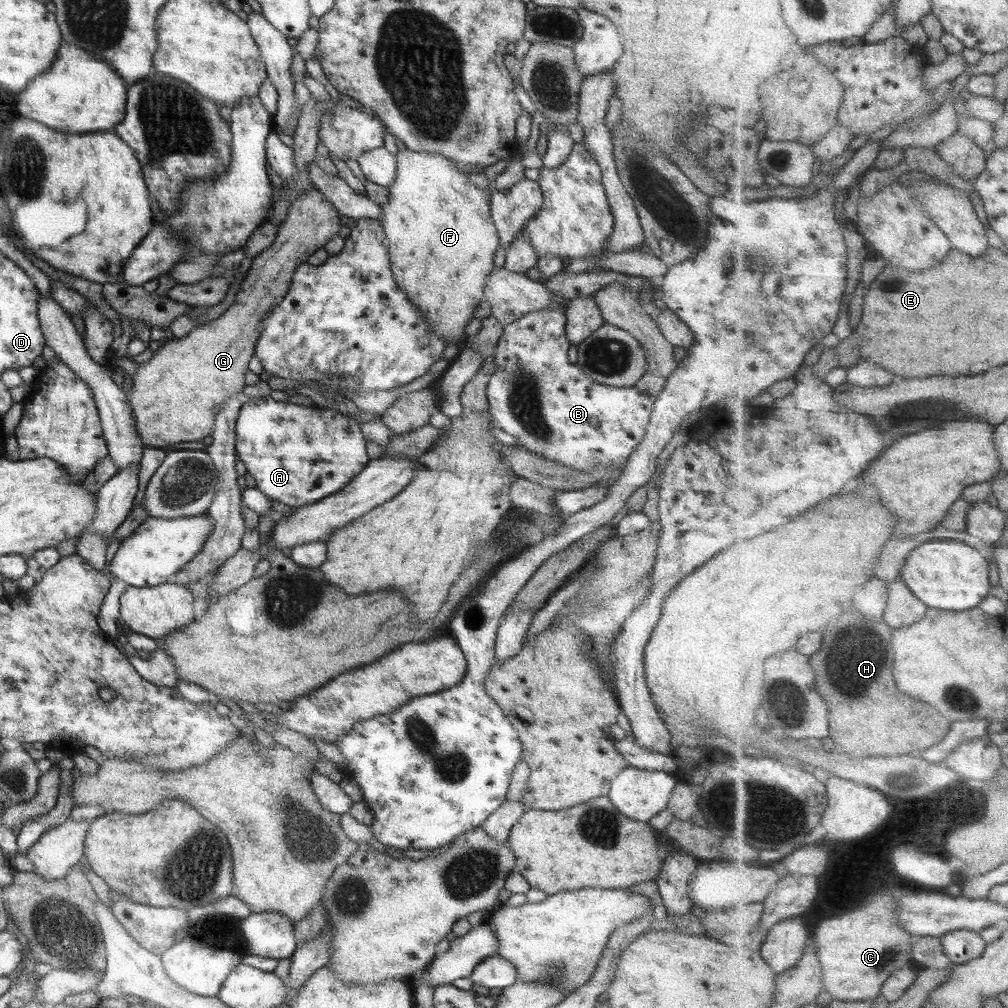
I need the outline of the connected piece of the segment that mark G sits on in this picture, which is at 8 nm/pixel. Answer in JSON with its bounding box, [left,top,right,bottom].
[127,186,342,449]

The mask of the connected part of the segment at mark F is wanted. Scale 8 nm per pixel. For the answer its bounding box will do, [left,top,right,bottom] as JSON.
[381,150,499,345]

